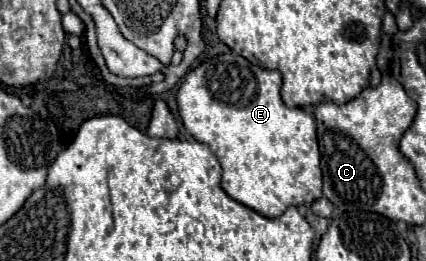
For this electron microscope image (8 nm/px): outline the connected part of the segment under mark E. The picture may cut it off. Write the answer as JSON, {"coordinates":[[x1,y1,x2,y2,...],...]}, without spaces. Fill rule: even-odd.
{"coordinates":[[224,53,192,69,178,89,178,111,188,133,206,143,222,165,222,189,238,203,254,209,262,217,276,219,288,207,314,203,322,197,322,169,316,141,314,115,304,109,290,109,280,99,282,75,252,65,238,53]]}

